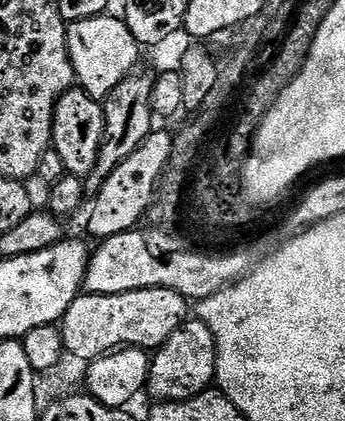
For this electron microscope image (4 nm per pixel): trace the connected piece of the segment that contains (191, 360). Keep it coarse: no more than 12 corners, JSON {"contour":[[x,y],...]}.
{"contour":[[187,319],[150,357],[155,402],[215,384],[216,339]]}

